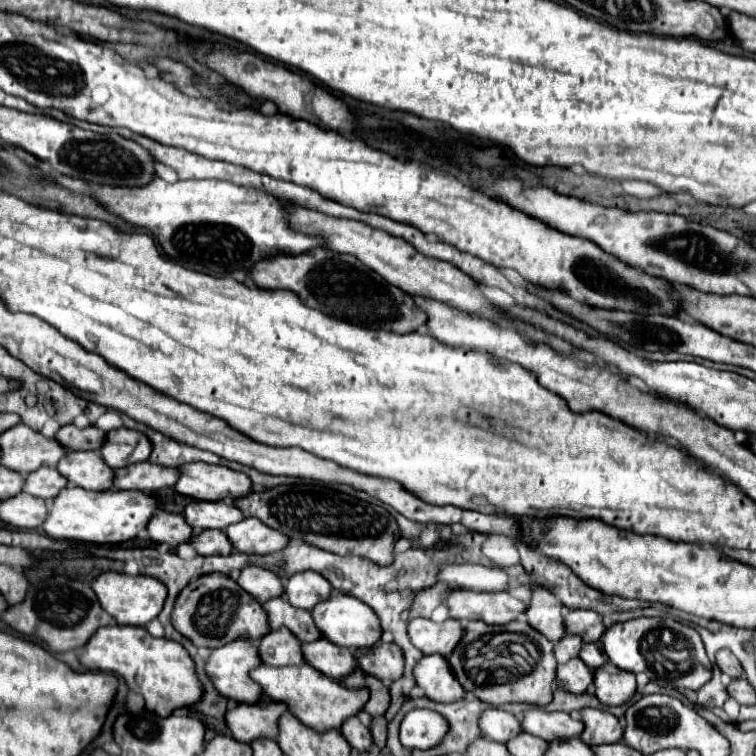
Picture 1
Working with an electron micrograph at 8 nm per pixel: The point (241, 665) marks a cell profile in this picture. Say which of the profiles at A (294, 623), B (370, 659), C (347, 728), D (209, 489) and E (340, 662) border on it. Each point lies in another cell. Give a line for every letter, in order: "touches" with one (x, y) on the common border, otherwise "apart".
A: apart
B: apart
C: apart
D: apart
E: apart

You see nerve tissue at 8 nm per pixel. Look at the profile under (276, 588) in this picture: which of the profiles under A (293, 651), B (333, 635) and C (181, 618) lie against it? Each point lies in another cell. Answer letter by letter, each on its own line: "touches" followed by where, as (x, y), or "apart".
A: apart
B: apart
C: touches (248, 592)

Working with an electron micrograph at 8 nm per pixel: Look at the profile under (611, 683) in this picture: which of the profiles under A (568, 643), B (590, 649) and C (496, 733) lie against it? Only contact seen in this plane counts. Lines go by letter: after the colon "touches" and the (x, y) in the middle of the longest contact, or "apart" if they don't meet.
A: apart
B: touches (602, 665)
C: apart

